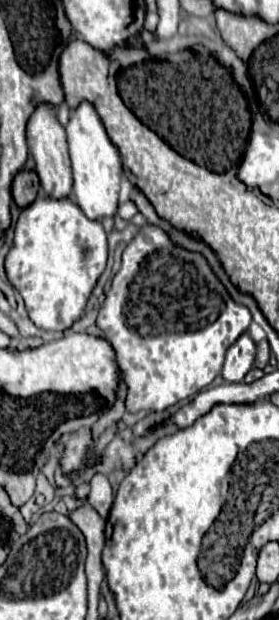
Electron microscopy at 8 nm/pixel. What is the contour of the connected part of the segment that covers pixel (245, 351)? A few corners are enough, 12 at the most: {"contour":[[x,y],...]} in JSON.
{"contour":[[243,332],[229,346],[221,376],[241,382],[255,360],[255,342]]}

